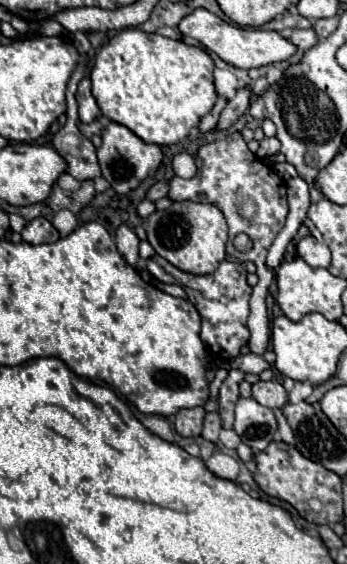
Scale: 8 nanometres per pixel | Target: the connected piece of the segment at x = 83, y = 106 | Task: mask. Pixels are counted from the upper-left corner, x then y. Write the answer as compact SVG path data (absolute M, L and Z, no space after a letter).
M82 78L82 82L78 84L76 100L78 100L80 122L88 124L88 122L92 122L100 114L100 108L98 108L98 104L96 104L92 92L90 92L90 78Z

